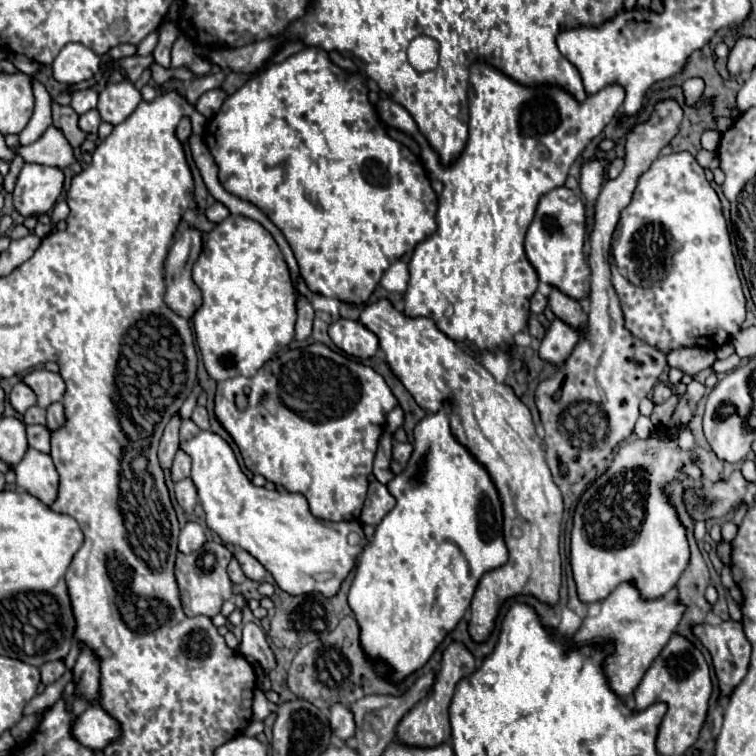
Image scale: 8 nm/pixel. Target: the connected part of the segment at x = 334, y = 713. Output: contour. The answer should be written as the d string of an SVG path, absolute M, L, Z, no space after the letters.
M334 704L330 708L330 728L344 742L354 738L354 718L352 718L352 712L346 706L342 706L342 704Z

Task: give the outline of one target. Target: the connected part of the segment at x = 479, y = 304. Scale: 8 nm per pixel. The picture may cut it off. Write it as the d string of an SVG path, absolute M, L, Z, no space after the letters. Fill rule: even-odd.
M474 62L472 68L470 68L470 88L468 88L468 98L470 98L470 136L468 136L468 144L464 148L464 152L460 154L460 158L444 168L440 162L438 162L438 156L436 152L428 146L426 138L420 134L420 130L416 128L414 120L410 118L410 114L404 110L404 108L398 108L394 110L392 102L386 100L386 102L378 102L378 112L380 112L380 118L388 124L388 126L396 126L398 130L402 132L408 132L410 136L416 138L416 142L422 146L422 162L424 162L424 168L428 174L436 176L438 180L444 182L444 190L440 194L440 204L438 204L438 214L436 214L436 222L438 222L438 230L424 242L420 242L412 254L412 260L410 260L410 282L408 282L408 288L404 292L404 316L408 318L416 318L416 316L426 316L430 320L434 320L434 324L446 334L450 336L452 340L456 342L470 342L470 348L474 352L510 352L510 348L514 346L514 334L518 332L524 332L526 326L528 326L528 320L530 320L530 298L534 296L536 288L538 288L538 276L536 276L536 270L532 268L532 264L528 262L526 254L524 254L524 236L526 236L526 230L534 218L534 210L538 206L538 200L542 194L558 188L558 186L564 186L564 180L568 176L568 170L570 166L574 164L574 160L584 152L584 148L590 144L592 138L596 138L606 124L612 122L612 118L616 116L616 112L620 110L624 98L626 98L626 92L622 90L622 86L618 84L610 84L606 86L600 94L592 94L586 98L584 104L578 104L568 92L556 88L556 86L536 86L536 88L528 88L528 86L522 86L518 82L514 82L512 78L508 78L506 74L502 74L500 70L496 68L490 68L490 64L486 62Z

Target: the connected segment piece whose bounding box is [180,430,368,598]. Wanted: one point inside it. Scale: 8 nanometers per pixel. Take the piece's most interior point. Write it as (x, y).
(305, 554)

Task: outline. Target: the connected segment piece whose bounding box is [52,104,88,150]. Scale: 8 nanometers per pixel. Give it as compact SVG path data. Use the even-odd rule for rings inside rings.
M54 104L52 118L54 118L54 126L58 126L64 132L66 140L70 142L70 146L74 150L78 150L82 146L82 142L86 140L86 136L88 136L78 126L78 114L74 114L74 110L70 106L58 106L58 104Z

